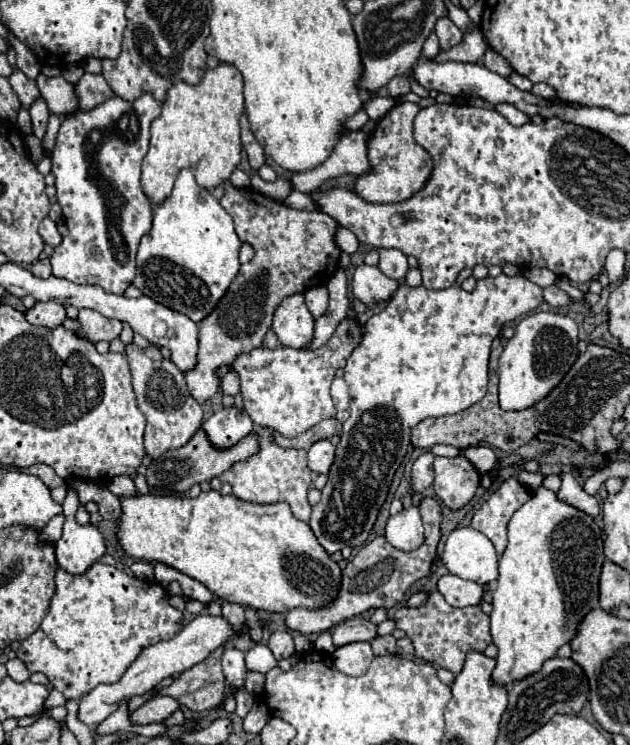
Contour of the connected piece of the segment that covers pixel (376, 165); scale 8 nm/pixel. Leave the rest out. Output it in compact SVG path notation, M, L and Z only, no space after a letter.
M401 102L381 118L367 142L367 158L371 170L355 180L355 194L371 204L403 202L419 192L429 178L431 160L429 154L413 140L413 118L419 112L417 104Z

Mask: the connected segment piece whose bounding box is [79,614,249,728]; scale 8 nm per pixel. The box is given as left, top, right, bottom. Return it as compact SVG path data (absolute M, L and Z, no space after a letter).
M197 616L195 620L191 620L175 638L171 640L163 640L157 642L153 646L147 646L137 660L129 666L129 670L123 674L123 678L115 684L99 684L95 690L91 690L89 694L85 694L79 700L79 720L83 724L87 724L89 728L97 728L109 714L113 714L121 702L131 700L135 696L141 696L149 690L153 690L163 678L167 676L179 676L181 672L189 670L191 666L203 662L215 648L225 646L229 640L249 634L249 624L243 624L241 630L235 630L223 616Z

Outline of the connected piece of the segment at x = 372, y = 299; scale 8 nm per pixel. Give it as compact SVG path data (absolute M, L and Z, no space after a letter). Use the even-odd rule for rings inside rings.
M361 264L353 272L353 280L351 280L353 296L367 306L377 304L381 300L389 300L397 288L399 284L387 278L377 266Z

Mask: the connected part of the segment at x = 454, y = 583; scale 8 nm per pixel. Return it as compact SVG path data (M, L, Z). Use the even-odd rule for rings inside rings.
M447 574L447 576L439 578L437 590L455 608L465 608L465 606L481 604L483 594L485 594L481 584L471 582L471 580L463 580L463 578L455 576L455 574Z

